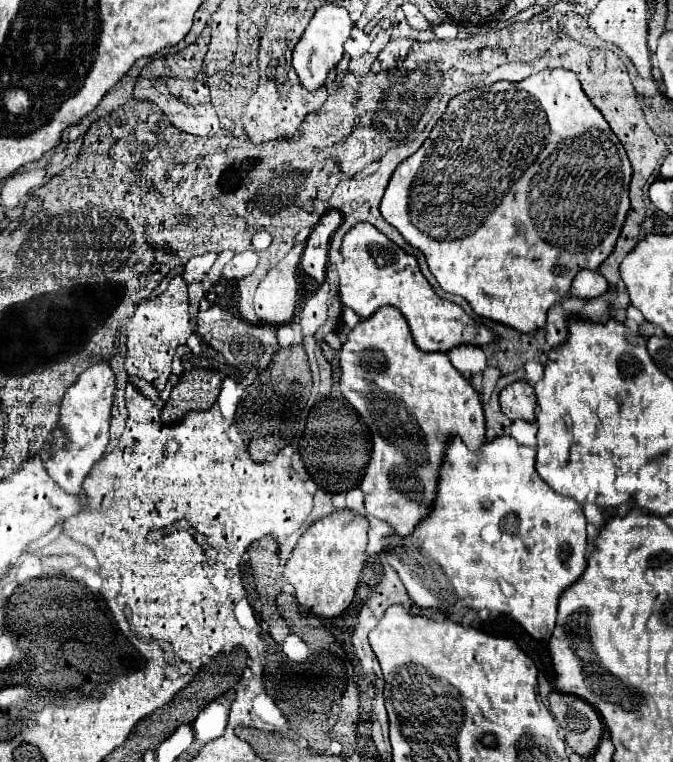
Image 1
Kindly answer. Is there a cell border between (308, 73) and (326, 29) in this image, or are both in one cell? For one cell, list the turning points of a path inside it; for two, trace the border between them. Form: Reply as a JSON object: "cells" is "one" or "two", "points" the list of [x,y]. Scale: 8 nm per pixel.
{"cells":"one","points":[[305,72],[304,50]]}

